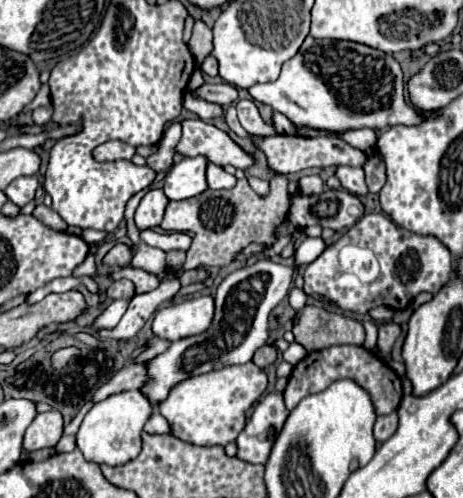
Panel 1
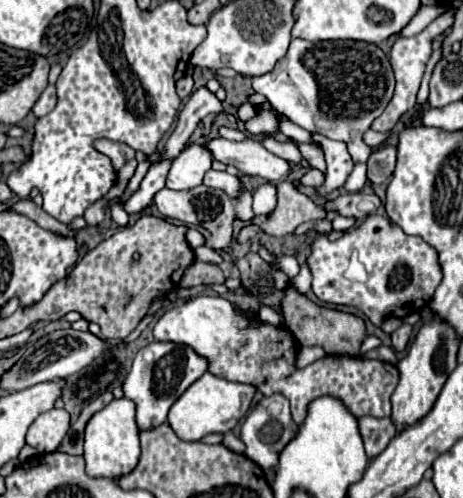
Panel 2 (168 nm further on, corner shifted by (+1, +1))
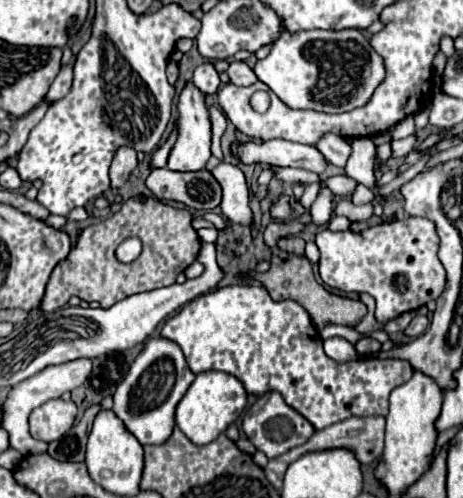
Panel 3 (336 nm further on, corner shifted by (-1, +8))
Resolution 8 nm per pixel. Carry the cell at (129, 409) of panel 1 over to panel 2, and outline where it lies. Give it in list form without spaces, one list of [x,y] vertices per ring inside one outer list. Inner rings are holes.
[[[126,397],[114,399],[104,409],[92,415],[84,431],[84,459],[86,459],[86,473],[92,477],[108,477],[116,479],[132,471],[140,457],[140,439],[138,439],[138,425],[136,425],[136,403]]]

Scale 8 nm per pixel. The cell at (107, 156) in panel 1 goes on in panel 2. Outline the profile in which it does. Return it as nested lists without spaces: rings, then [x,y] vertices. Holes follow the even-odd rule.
[[[98,139],[94,141],[94,149],[104,153],[106,157],[110,157],[112,165],[116,167],[116,171],[128,161],[134,157],[134,149],[128,147],[126,143],[116,143],[116,141],[108,141],[108,139]]]

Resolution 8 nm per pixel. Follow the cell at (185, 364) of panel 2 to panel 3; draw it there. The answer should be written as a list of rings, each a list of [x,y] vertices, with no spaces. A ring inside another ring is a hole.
[[[150,338],[134,360],[126,378],[118,384],[112,412],[124,422],[126,430],[134,434],[140,444],[164,444],[174,430],[174,410],[194,378],[196,376],[190,372],[190,368],[186,368],[186,360],[178,344],[166,338]]]

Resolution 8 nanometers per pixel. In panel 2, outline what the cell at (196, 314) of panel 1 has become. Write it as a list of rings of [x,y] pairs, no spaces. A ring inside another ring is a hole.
[[[200,295],[200,297],[192,297],[182,305],[176,305],[172,309],[168,309],[158,323],[154,325],[154,339],[156,341],[174,341],[174,343],[184,343],[194,347],[196,353],[204,355],[210,359],[210,367],[208,371],[212,371],[214,375],[226,377],[230,381],[242,381],[242,383],[256,383],[256,387],[264,393],[282,393],[288,401],[290,401],[290,409],[292,409],[292,417],[294,421],[300,425],[304,421],[306,415],[306,407],[312,399],[320,397],[320,395],[336,395],[338,399],[344,401],[344,405],[348,405],[348,409],[356,415],[356,417],[364,417],[364,415],[372,415],[372,417],[390,417],[392,413],[392,403],[390,403],[390,395],[396,389],[398,383],[398,369],[394,367],[394,381],[392,381],[392,365],[378,361],[378,359],[360,359],[360,357],[350,357],[350,355],[336,355],[336,357],[322,357],[318,361],[314,361],[312,365],[306,367],[306,373],[300,373],[294,369],[294,357],[298,351],[298,343],[296,339],[282,327],[272,327],[262,323],[258,329],[250,329],[246,327],[246,319],[242,319],[236,311],[234,305],[218,295]]]

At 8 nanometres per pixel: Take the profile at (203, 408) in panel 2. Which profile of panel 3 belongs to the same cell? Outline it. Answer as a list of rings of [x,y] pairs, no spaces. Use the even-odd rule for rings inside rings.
[[[202,372],[196,376],[184,398],[180,400],[176,408],[176,424],[178,428],[198,446],[210,444],[216,440],[226,428],[242,414],[244,406],[247,406],[247,392],[242,382],[226,372]]]

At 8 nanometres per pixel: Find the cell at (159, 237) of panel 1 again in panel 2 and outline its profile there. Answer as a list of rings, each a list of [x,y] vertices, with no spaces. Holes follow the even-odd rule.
[[[120,201],[118,203],[112,203],[109,206],[112,220],[118,226],[127,226],[129,224],[129,215],[121,206]]]

